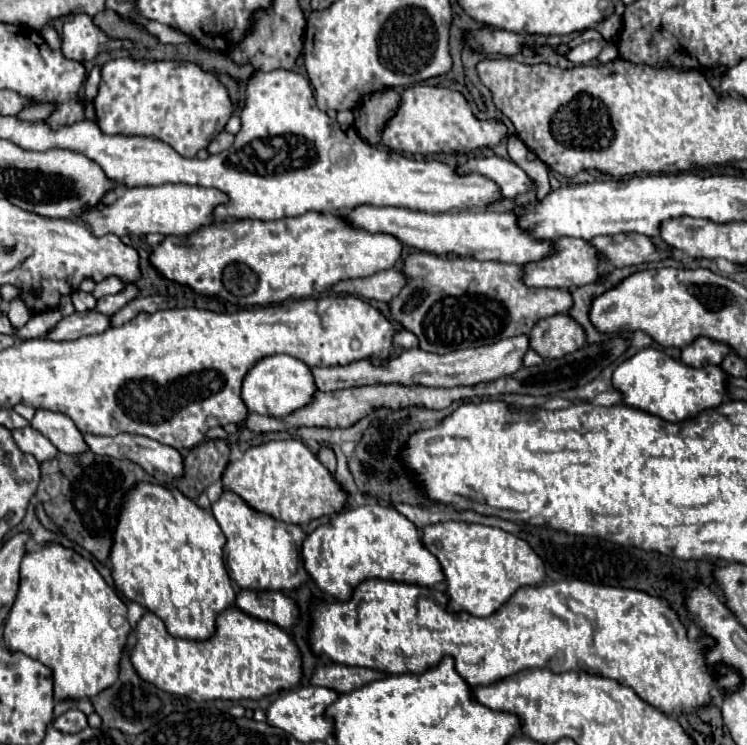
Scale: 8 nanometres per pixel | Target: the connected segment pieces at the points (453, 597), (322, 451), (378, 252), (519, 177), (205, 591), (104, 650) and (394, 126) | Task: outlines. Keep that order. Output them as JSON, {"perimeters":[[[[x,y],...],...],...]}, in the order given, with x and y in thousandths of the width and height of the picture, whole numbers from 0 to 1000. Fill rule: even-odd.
{"perimeters":[[[[596,699],[564,710],[566,732],[588,750],[596,772],[598,820],[625,820],[652,828],[671,815],[695,788],[730,780],[730,758],[716,740],[695,721],[641,702]]],[[[430,597],[427,605],[424,605],[424,613],[427,613],[427,619],[430,619],[443,635],[448,635],[448,608],[446,608],[440,600]]],[[[408,286],[398,291],[379,291],[371,297],[301,297],[266,307],[256,315],[256,329],[240,318],[221,318],[210,334],[202,337],[199,353],[218,374],[256,385],[274,399],[293,399],[309,409],[365,409],[384,401],[424,399],[456,374],[491,372],[505,364],[526,361],[537,345],[537,326],[526,315],[497,315],[473,307],[456,291],[443,286]]],[[[665,208],[657,211],[631,211],[622,219],[614,219],[609,224],[612,235],[628,235],[641,232],[652,240],[657,240],[663,248],[668,248],[673,264],[692,264],[697,259],[705,259],[711,254],[711,240],[705,232],[689,219],[671,213]]],[[[186,648],[170,659],[165,681],[159,681],[159,705],[146,745],[149,772],[154,788],[173,804],[218,831],[224,847],[242,858],[280,858],[288,847],[288,828],[315,809],[315,791],[299,756],[301,718],[288,694],[264,681],[237,654],[216,654],[205,648]]],[[[58,729],[52,740],[39,740],[28,756],[28,783],[25,796],[17,809],[17,817],[7,834],[7,863],[15,874],[28,874],[71,901],[74,911],[74,938],[106,938],[124,936],[135,925],[146,922],[157,911],[157,893],[162,874],[170,863],[170,852],[175,839],[170,834],[170,812],[154,796],[151,788],[141,783],[127,758],[108,748],[95,734],[84,734],[82,729]],[[162,826],[167,836],[162,842],[151,842],[149,831]]],[[[553,114],[539,122],[529,157],[513,173],[513,195],[537,205],[612,205],[665,195],[679,170],[665,162],[636,160],[631,141],[617,125],[574,114]]]]}

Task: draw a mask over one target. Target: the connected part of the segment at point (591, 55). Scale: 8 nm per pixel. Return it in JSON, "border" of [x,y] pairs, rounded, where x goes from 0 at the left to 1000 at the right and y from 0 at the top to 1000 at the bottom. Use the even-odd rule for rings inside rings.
{"border":[[[788,55],[788,58],[780,58],[780,60],[775,60],[775,63],[762,66],[754,77],[756,77],[759,82],[767,82],[770,87],[778,87],[778,85],[788,85],[791,79],[797,79],[802,68],[805,68],[805,58]]]}

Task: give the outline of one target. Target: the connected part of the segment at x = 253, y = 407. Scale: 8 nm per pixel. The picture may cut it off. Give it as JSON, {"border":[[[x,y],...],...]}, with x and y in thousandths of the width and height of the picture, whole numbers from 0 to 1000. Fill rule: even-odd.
{"border":[[[387,477],[352,479],[331,498],[323,519],[323,536],[331,544],[331,549],[360,560],[382,560],[395,549],[403,549],[416,538],[419,528],[422,528],[422,514],[416,495],[406,485]]]}

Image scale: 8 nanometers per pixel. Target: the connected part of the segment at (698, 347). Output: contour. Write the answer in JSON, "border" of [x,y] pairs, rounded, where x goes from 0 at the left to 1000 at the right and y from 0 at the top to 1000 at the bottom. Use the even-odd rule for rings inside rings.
{"border":[[[936,452],[912,468],[912,485],[917,490],[925,490],[925,493],[963,490],[973,474],[979,474],[976,463],[946,455],[946,452]]]}

